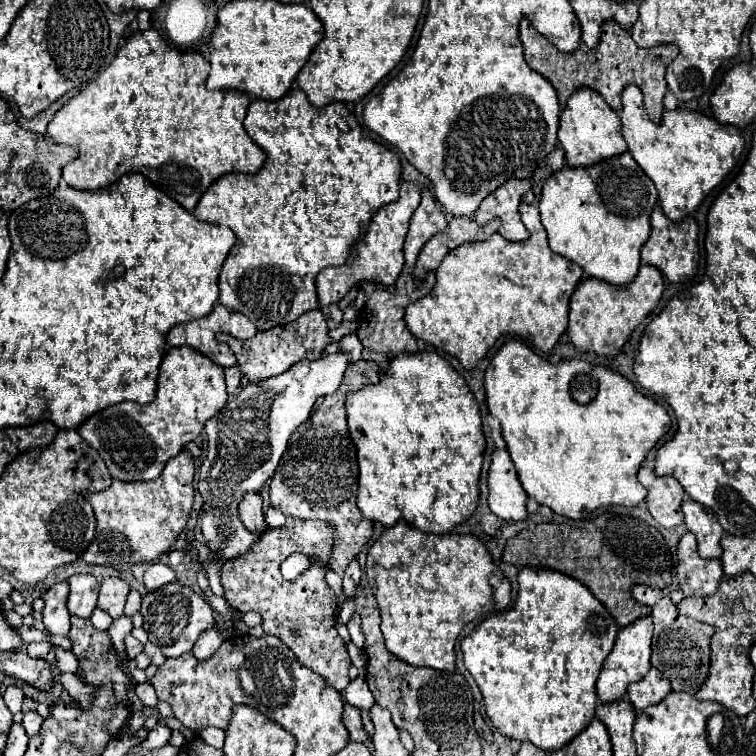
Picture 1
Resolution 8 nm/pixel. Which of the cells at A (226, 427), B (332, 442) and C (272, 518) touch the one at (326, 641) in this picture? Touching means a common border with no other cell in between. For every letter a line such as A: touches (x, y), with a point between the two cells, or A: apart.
A: touches (233, 559)
B: touches (322, 521)
C: touches (280, 526)

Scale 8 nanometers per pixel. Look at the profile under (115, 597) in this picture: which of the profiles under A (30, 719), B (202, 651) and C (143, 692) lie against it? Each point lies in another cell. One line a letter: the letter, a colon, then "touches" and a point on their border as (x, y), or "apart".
A: apart
B: apart
C: apart

